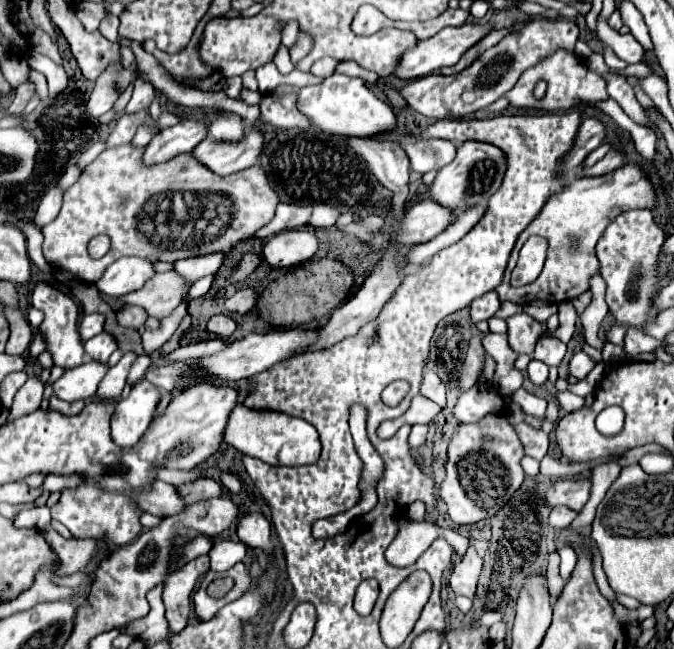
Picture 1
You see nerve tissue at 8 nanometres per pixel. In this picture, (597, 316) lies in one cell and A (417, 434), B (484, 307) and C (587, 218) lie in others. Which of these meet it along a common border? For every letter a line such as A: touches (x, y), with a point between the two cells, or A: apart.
A: apart
B: apart
C: touches (591, 280)

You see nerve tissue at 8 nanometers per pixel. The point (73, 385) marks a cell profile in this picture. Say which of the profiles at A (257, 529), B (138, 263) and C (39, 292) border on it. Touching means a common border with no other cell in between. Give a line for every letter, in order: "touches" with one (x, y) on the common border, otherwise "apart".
A: apart
B: apart
C: touches (76, 366)

